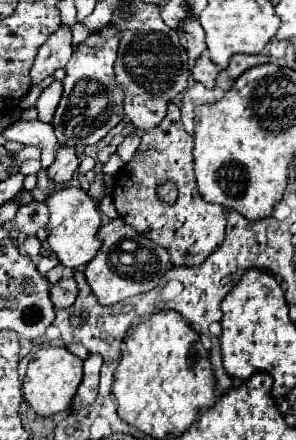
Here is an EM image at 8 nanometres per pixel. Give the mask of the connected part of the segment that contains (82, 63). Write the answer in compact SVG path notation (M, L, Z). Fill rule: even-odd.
M113 24L93 32L83 44L75 46L69 64L65 66L65 92L53 116L55 136L61 146L91 146L97 144L113 126L123 120L123 92L121 86L115 84L113 62L119 46L119 26Z

